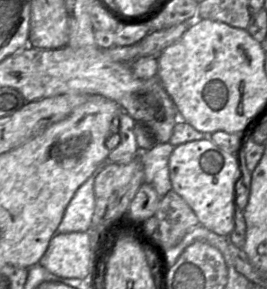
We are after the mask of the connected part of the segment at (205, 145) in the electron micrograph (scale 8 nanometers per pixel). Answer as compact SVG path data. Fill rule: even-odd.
M200 139L175 146L169 158L172 189L180 195L207 229L229 236L234 229L235 185L239 170L233 154L212 140Z

